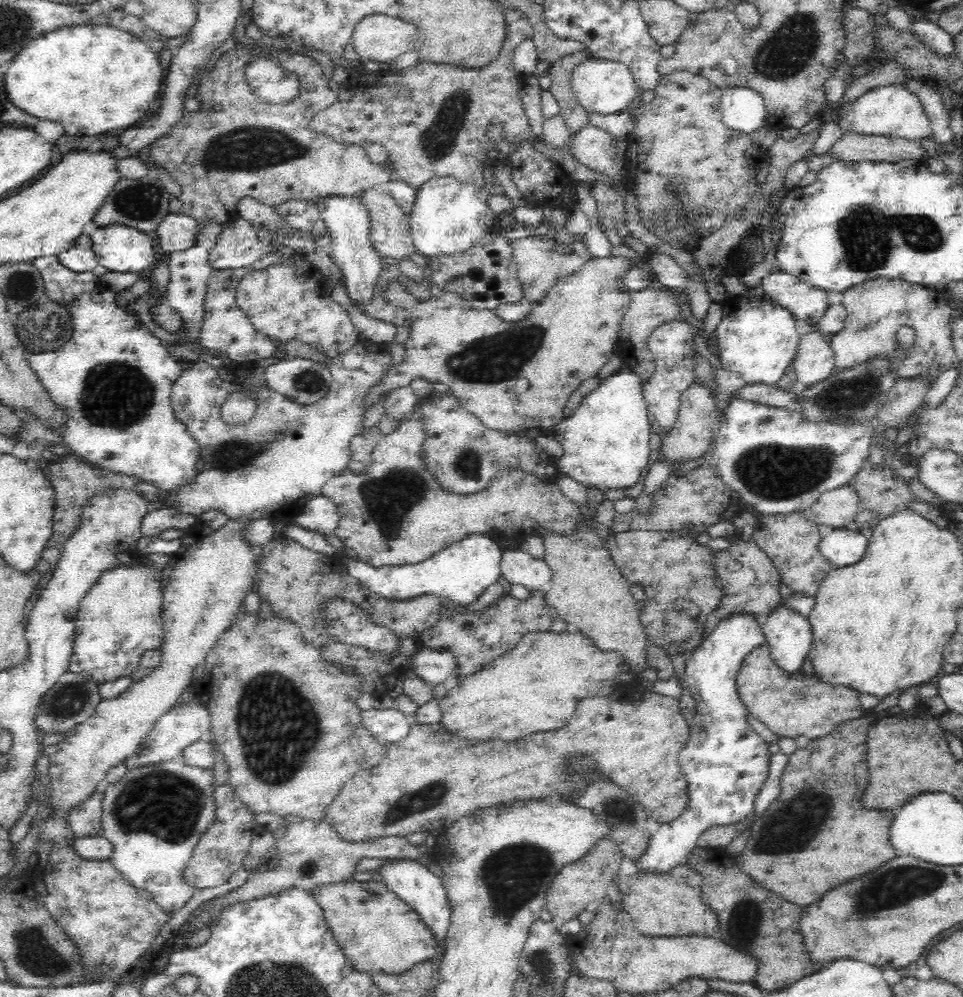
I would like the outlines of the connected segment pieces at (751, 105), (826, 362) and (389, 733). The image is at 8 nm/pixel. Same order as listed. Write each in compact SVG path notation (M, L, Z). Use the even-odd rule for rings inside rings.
M740 87L725 88L721 91L721 121L730 130L749 136L766 124L767 108L759 92Z
M818 331L804 336L795 356L798 387L810 389L828 379L834 372L834 356L826 337Z
M395 706L384 709L372 707L362 711L360 724L383 744L403 739L411 727L407 715L401 713Z

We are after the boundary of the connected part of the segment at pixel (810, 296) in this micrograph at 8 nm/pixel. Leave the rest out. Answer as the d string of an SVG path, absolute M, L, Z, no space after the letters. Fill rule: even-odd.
M781 271L771 273L762 279L759 288L762 290L763 296L784 307L784 310L787 310L794 317L795 321L804 320L804 322L811 325L822 318L826 307L829 305L826 299L826 292L808 283L800 282L798 278L790 273Z

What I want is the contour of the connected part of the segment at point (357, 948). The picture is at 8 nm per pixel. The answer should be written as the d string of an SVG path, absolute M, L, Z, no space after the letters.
M381 879L369 882L352 880L320 886L312 894L323 908L332 933L354 968L376 974L400 974L426 959L436 961L438 949L421 918Z

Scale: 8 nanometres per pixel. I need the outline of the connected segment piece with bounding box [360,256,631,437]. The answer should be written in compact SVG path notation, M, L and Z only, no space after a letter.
M595 258L576 274L552 285L532 314L521 324L504 321L495 310L471 307L450 291L436 291L430 299L422 302L410 292L404 281L387 280L381 286L383 301L407 311L410 317L410 338L404 342L404 358L400 362L392 362L361 397L362 416L382 398L386 399L390 392L409 385L413 379L425 378L428 382L447 384L464 410L488 429L534 437L552 435L554 428L564 419L562 410L569 396L584 380L596 376L612 357L613 347L619 340L621 320L631 301L619 283L619 278L628 269L629 262L621 258Z

